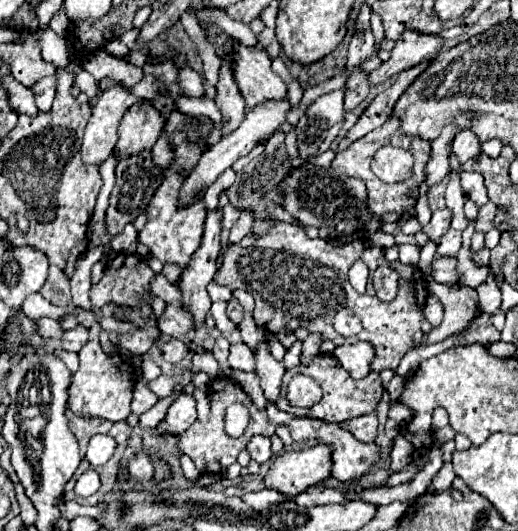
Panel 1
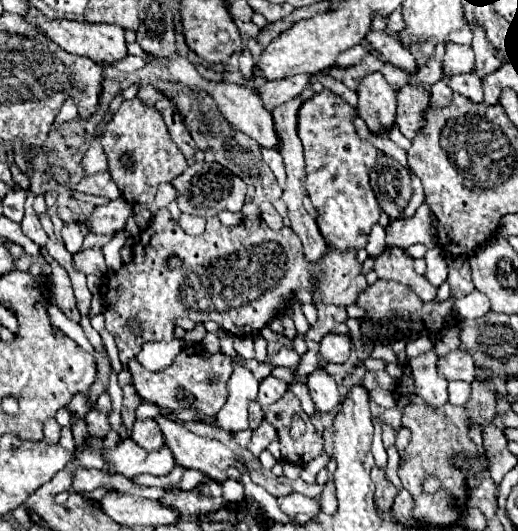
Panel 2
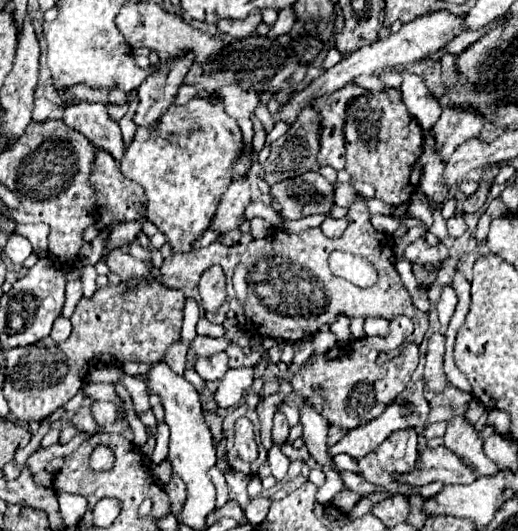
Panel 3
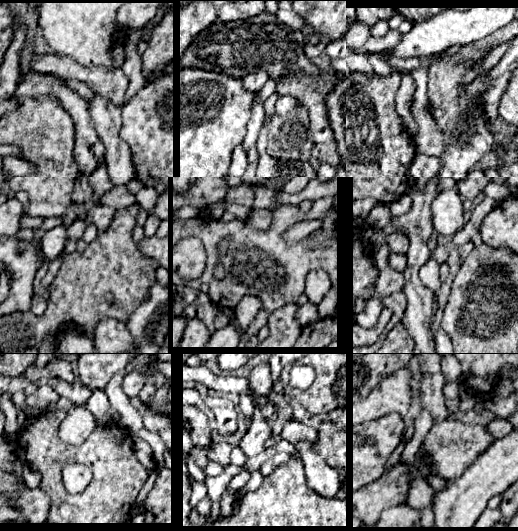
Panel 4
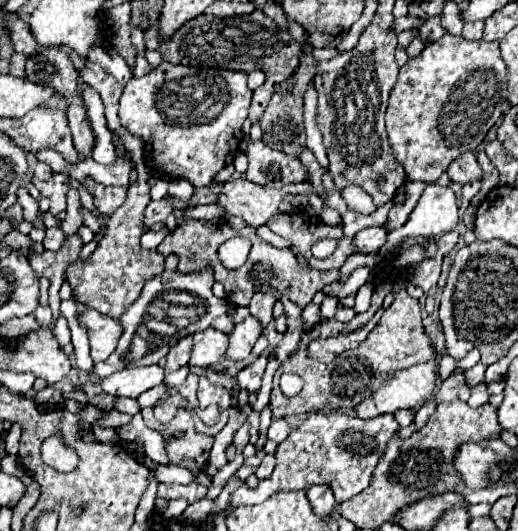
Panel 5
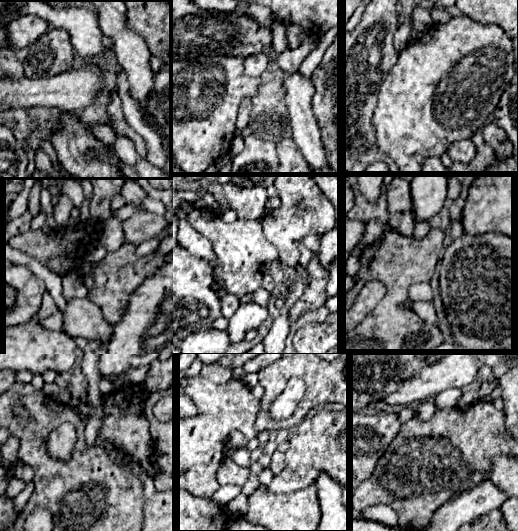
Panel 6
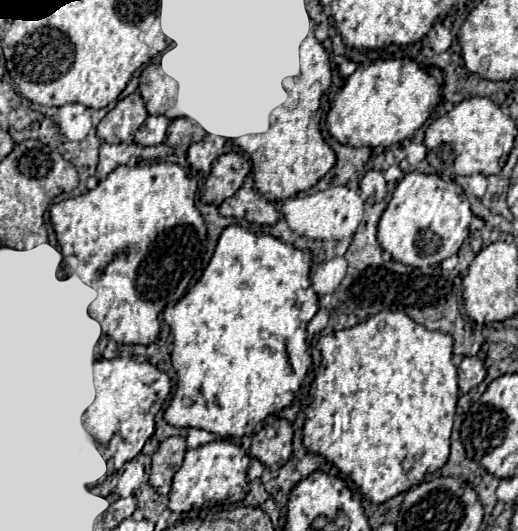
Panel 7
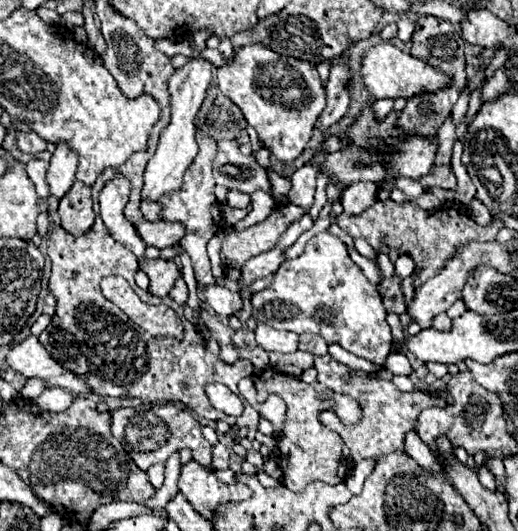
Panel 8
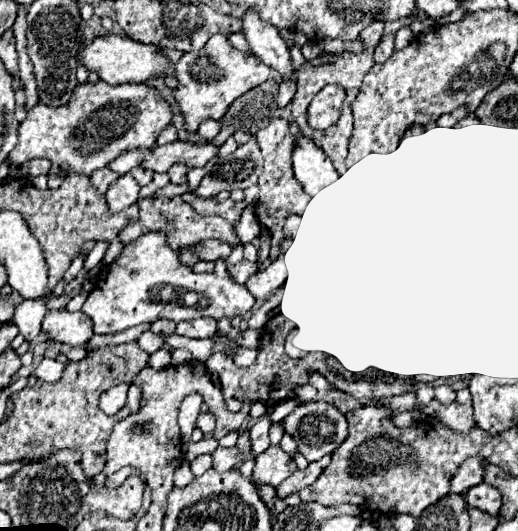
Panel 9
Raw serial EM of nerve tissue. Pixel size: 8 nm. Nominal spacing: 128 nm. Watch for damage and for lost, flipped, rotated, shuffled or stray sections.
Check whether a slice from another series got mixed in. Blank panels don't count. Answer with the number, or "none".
7

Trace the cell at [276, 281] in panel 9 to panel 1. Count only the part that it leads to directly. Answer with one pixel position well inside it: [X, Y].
[182, 414]

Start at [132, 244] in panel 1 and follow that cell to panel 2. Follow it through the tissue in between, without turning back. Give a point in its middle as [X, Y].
[422, 227]

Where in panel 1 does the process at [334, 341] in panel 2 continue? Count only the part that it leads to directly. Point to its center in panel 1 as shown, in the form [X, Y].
[175, 351]

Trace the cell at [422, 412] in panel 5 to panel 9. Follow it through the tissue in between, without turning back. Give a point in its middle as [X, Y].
[445, 393]

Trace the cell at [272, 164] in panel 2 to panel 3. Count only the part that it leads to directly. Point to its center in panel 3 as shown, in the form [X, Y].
[231, 216]

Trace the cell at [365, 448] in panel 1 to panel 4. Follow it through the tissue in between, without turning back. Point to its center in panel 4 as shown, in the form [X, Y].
[452, 446]

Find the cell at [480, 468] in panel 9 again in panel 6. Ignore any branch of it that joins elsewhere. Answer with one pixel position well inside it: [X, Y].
[462, 510]

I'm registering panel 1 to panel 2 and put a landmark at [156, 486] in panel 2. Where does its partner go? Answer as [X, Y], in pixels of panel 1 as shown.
[361, 486]

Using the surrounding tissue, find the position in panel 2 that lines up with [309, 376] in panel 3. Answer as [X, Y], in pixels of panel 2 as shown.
[231, 365]

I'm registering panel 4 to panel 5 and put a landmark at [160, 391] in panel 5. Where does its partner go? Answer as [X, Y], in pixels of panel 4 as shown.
[158, 383]

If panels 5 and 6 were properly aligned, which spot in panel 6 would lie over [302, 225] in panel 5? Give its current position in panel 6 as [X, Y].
[293, 224]

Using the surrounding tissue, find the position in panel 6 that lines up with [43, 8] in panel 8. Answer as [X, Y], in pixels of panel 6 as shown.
[450, 5]

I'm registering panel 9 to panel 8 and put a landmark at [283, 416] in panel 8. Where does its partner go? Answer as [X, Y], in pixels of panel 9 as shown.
[183, 408]

